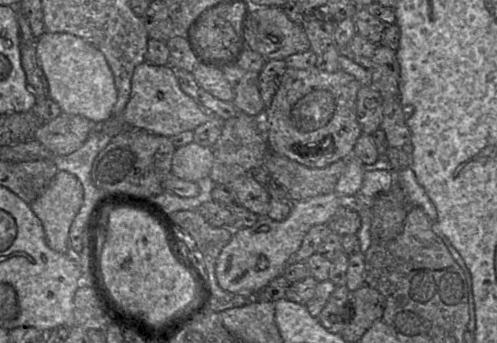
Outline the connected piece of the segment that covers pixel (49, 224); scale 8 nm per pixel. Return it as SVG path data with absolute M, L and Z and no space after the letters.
M58 171L43 193L30 204L40 219L48 246L56 252L70 252L69 232L84 200L84 190L79 179L66 171Z

